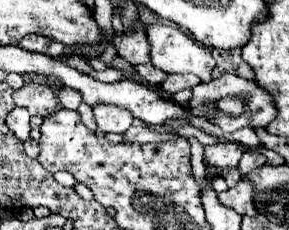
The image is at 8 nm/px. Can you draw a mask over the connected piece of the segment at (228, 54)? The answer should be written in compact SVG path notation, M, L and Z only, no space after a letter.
M233 48L233 50L213 50L213 58L217 62L217 66L213 68L213 78L219 78L223 72L235 72L237 76L249 78L253 80L253 70L251 66L241 58L241 50Z

